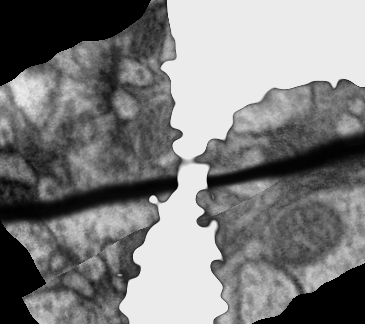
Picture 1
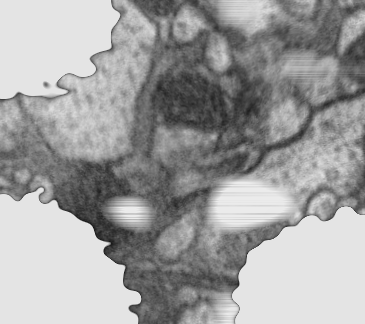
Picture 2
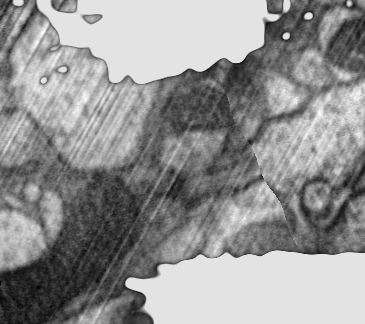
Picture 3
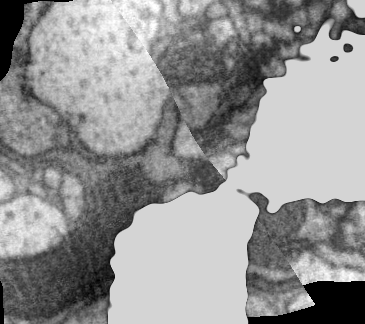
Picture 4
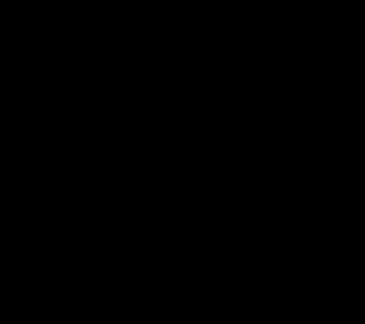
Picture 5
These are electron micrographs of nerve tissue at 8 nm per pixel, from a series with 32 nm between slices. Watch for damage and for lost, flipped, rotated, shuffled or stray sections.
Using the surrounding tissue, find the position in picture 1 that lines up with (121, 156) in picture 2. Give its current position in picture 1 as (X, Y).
(249, 131)

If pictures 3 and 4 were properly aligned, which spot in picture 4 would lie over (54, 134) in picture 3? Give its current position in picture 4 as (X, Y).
(74, 121)

